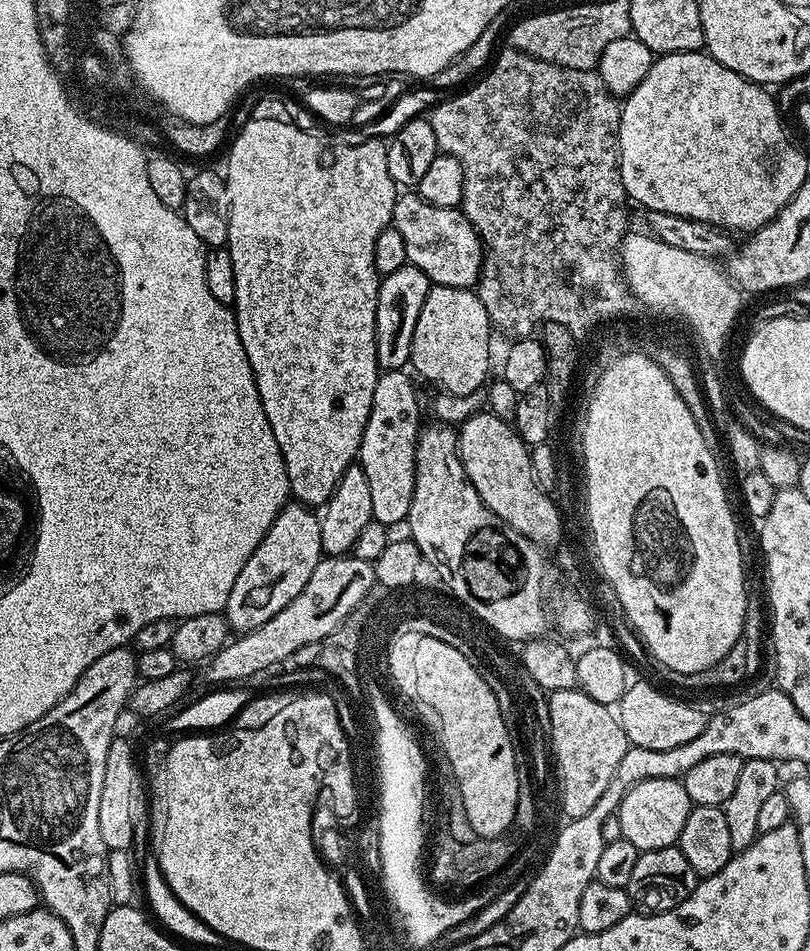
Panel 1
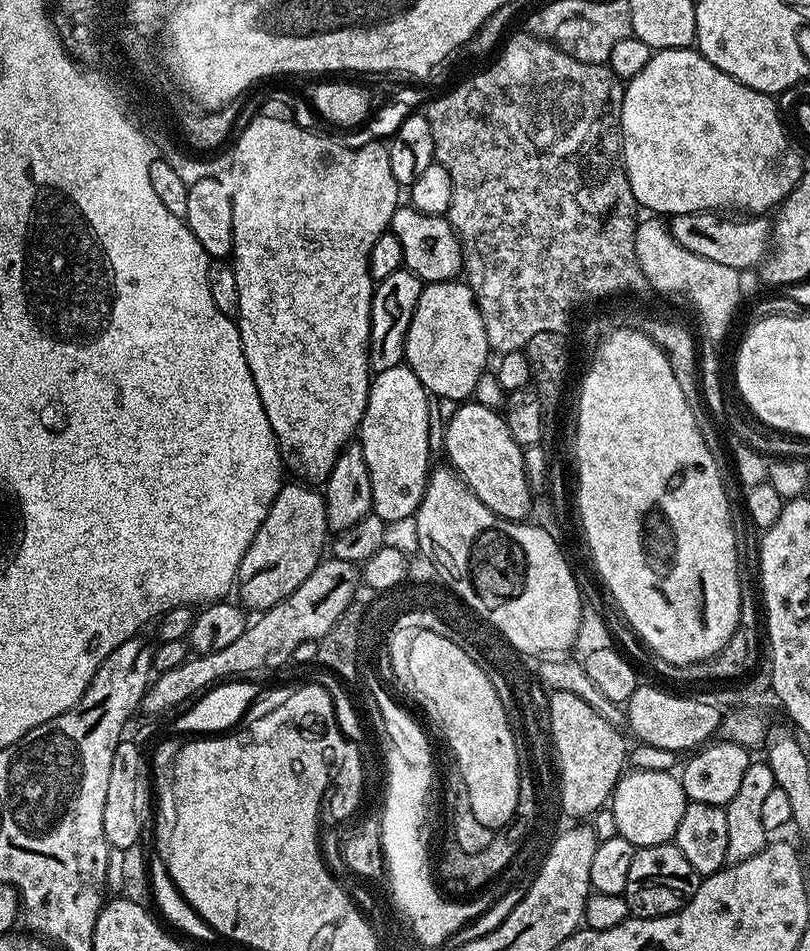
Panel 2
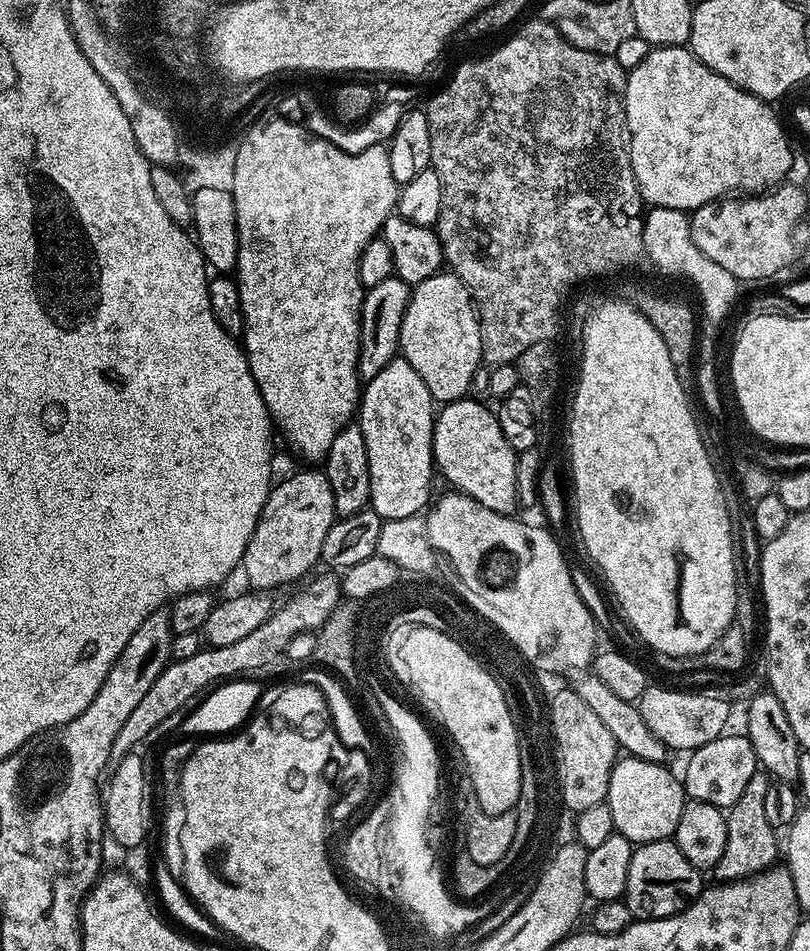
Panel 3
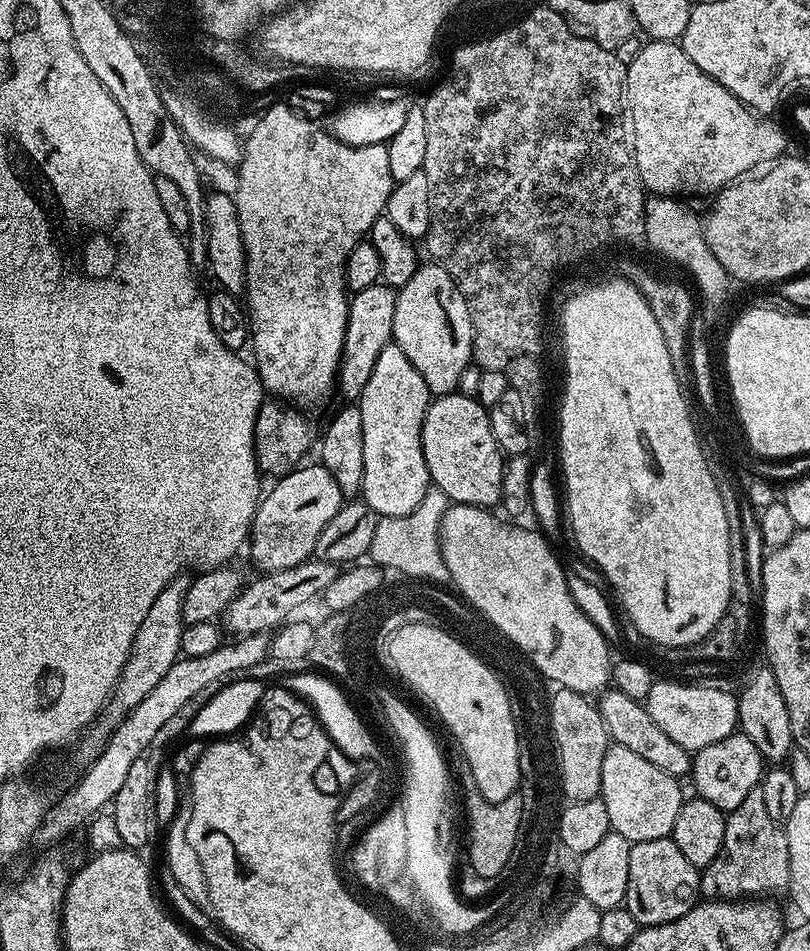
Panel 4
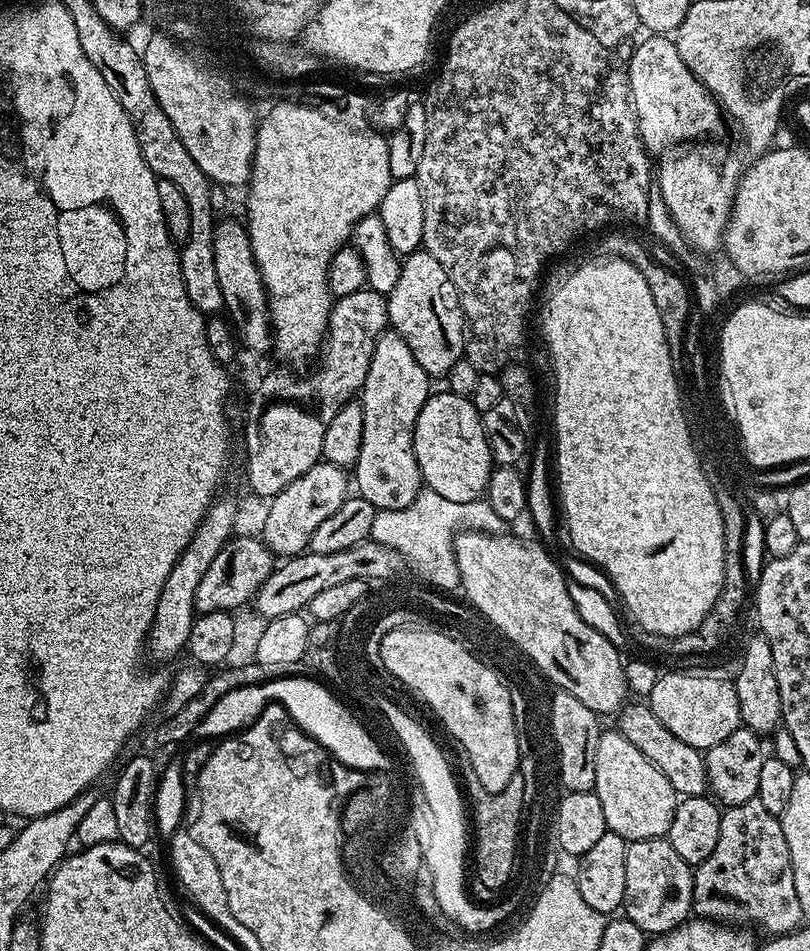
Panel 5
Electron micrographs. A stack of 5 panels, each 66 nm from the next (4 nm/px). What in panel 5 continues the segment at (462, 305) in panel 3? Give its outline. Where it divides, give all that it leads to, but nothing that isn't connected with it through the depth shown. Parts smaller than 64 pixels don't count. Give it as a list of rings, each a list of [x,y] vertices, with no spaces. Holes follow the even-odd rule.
[[[417,250],[410,255],[403,257],[398,274],[398,282],[394,282],[394,290],[387,293],[388,302],[388,322],[391,331],[398,333],[410,346],[410,354],[414,354],[414,359],[418,361],[418,366],[430,378],[447,377],[451,367],[464,356],[464,341],[466,339],[466,321],[464,312],[460,309],[460,295],[450,282],[442,262],[434,258],[423,250]]]

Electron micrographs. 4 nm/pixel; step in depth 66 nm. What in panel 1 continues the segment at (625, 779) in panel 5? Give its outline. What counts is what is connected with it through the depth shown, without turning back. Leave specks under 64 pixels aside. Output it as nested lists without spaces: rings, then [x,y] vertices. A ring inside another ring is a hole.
[[[650,778],[649,780],[638,782],[629,790],[626,798],[622,798],[622,802],[620,803],[618,815],[620,817],[621,837],[630,842],[634,842],[634,846],[641,853],[662,850],[664,847],[670,847],[672,845],[679,845],[682,826],[686,826],[686,818],[690,814],[692,807],[694,807],[693,802],[686,794],[684,785],[680,780]]]

